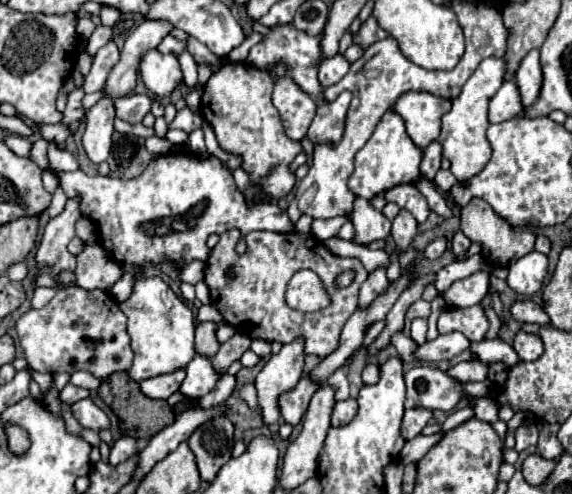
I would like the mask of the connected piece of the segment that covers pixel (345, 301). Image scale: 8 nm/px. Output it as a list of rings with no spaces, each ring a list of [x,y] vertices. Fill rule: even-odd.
[[[237,228],[223,232],[217,246],[211,250],[211,256],[205,266],[205,282],[209,286],[211,304],[221,312],[223,320],[235,330],[247,334],[249,338],[261,338],[267,342],[281,344],[289,344],[297,338],[303,338],[305,354],[325,358],[331,352],[335,352],[339,346],[343,324],[357,308],[353,304],[353,292],[357,292],[359,286],[367,280],[367,270],[363,268],[363,264],[357,258],[341,258],[331,254],[313,234],[249,232],[245,236],[247,252],[243,256],[235,252],[235,244],[239,238],[241,232]],[[303,268],[315,270],[315,274],[321,276],[325,292],[331,298],[331,304],[319,312],[303,314],[285,304],[287,282],[297,270]],[[349,268],[357,272],[353,284],[347,288],[337,288],[333,284],[335,276]]]

